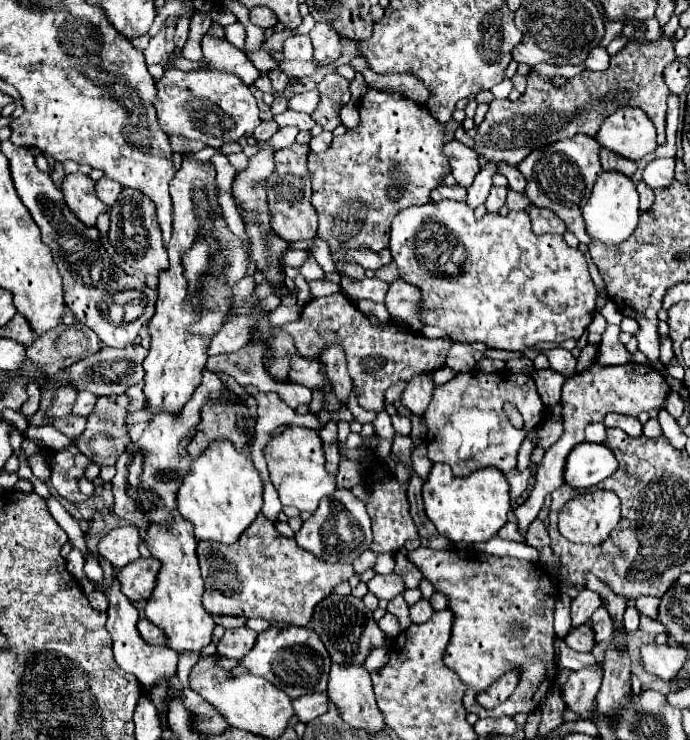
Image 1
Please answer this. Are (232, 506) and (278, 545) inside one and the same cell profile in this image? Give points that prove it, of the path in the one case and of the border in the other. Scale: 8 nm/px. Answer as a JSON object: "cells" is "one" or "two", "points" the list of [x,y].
{"cells":"two","points":[[197,541],[211,540],[224,544],[233,544],[238,541],[242,532],[245,532],[246,528],[253,524],[254,518],[261,513]]}

